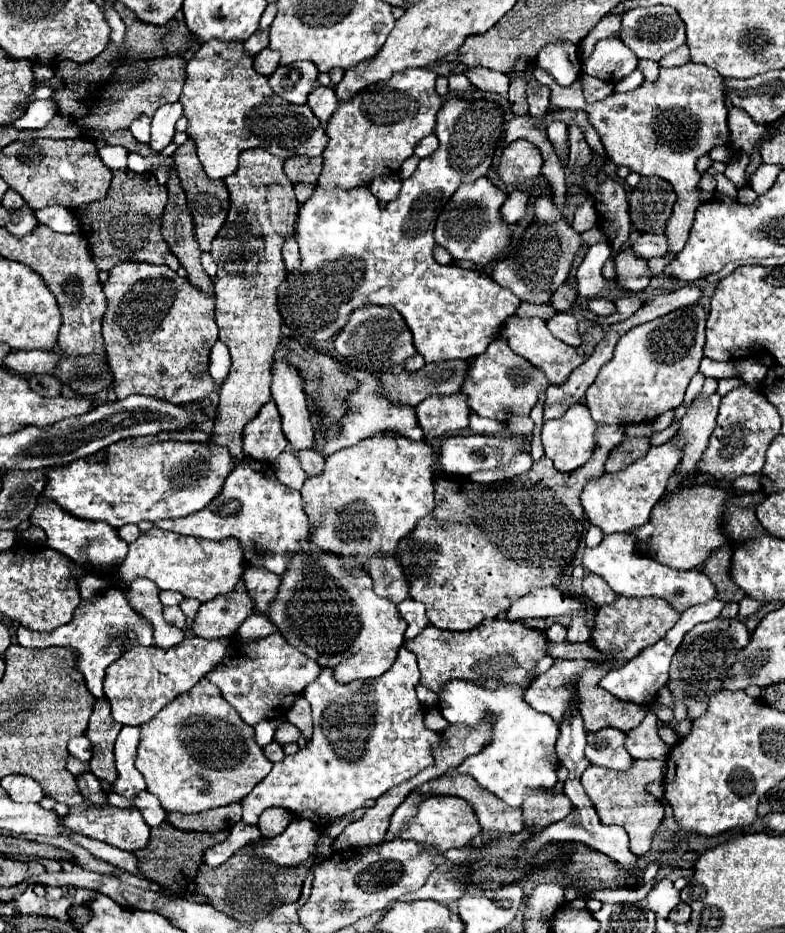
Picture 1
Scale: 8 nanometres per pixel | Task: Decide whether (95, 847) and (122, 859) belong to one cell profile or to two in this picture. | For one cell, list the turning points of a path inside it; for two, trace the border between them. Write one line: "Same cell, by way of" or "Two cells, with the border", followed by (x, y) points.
Same cell, by way of (108, 853)

